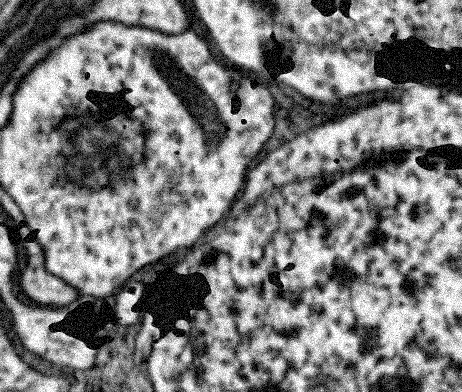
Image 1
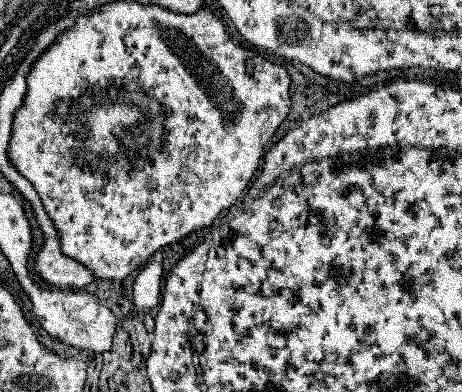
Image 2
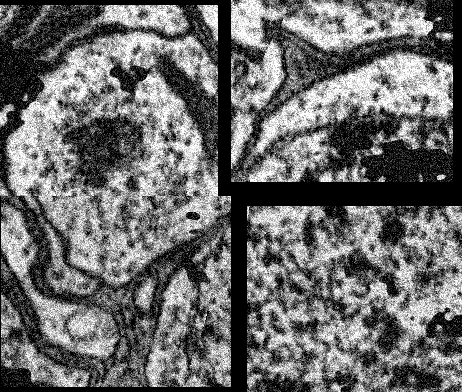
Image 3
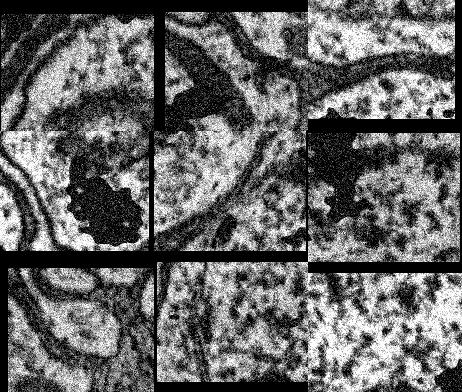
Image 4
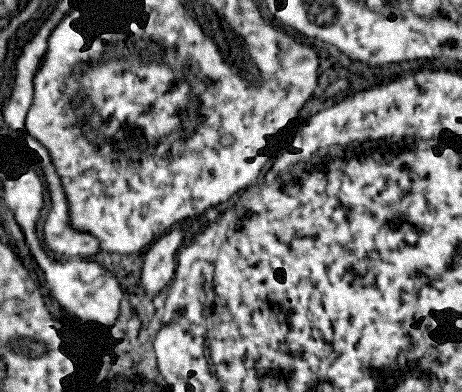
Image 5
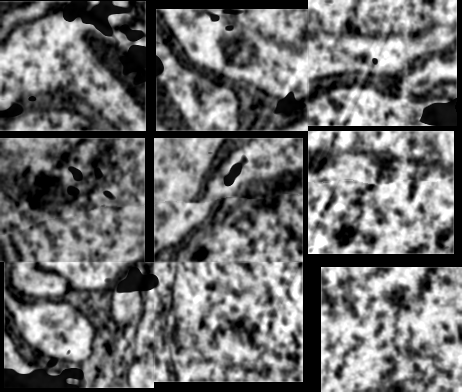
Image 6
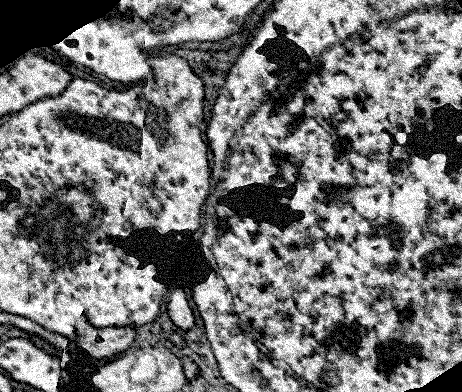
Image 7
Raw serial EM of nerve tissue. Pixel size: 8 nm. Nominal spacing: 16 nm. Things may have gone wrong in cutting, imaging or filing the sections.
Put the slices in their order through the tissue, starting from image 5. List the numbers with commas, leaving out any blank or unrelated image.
5, 6, 4, 2, 1, 7, 3

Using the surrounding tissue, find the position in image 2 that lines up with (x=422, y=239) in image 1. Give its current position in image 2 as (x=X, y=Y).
(x=420, y=236)

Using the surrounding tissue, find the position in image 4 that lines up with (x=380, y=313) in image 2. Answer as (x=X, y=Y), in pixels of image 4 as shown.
(x=379, y=325)

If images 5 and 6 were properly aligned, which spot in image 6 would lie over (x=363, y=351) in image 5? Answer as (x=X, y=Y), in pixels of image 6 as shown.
(x=345, y=378)

